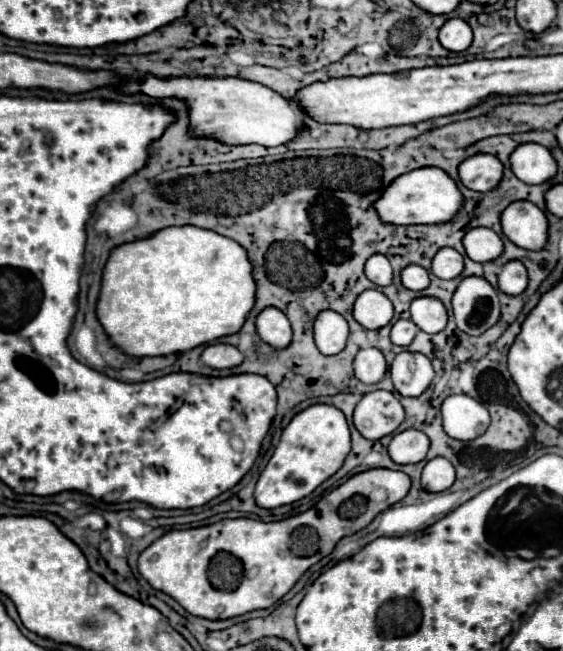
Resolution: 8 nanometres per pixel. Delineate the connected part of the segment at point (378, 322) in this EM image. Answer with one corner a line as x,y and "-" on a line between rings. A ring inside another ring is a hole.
367,290
355,300
353,308
355,320
367,330
379,330
387,326
393,318
391,300
379,290

